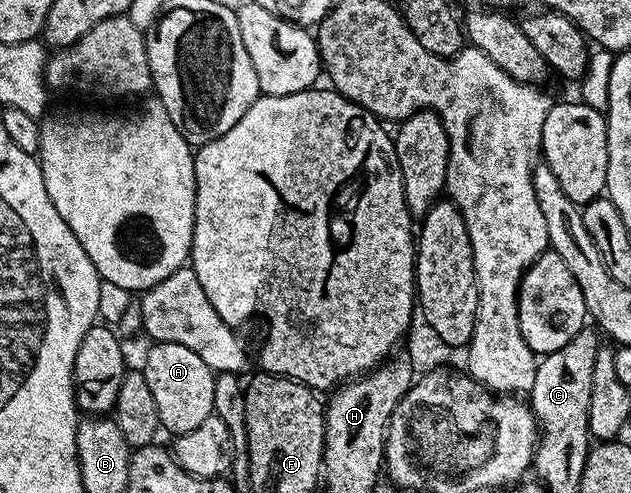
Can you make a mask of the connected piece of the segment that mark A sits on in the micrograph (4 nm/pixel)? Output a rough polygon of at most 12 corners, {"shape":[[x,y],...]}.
{"shape":[[153,343],[143,374],[165,433],[213,415],[216,376],[194,350]]}

